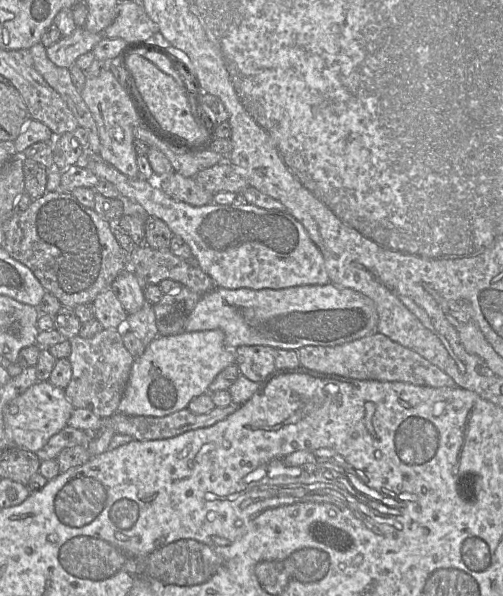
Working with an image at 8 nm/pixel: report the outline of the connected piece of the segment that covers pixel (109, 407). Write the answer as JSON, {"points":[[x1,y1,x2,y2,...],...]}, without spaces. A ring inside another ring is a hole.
{"points":[[122,328,103,329,91,338,82,338,78,335,68,340,71,344,68,360,71,364,72,376,69,384,64,388,67,399,74,408,88,409,100,418,112,416,117,412,135,361,123,344]]}

